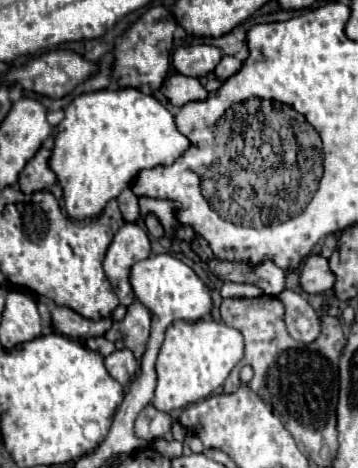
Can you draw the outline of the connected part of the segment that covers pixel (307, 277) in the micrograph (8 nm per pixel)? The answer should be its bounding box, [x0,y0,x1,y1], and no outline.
[301,255,335,293]

